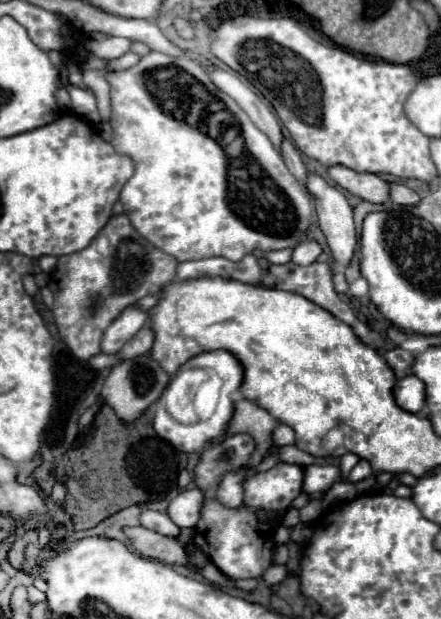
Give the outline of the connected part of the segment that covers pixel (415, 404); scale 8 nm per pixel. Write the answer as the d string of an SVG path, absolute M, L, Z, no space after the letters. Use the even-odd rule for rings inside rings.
M415 375L397 379L393 395L397 405L409 413L421 413L425 407L425 385Z

